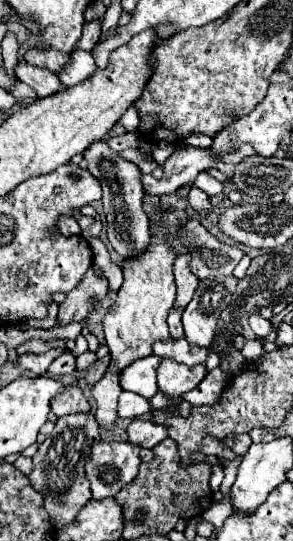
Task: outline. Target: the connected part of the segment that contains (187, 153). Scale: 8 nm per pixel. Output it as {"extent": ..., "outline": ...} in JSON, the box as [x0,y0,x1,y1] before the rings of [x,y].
{"extent":[143,146,219,194],"outline":[[[179,146],[165,162],[163,178],[153,178],[151,174],[143,174],[143,186],[147,194],[171,194],[183,184],[193,184],[195,176],[209,166],[219,164],[217,158],[211,158],[209,150]]]}

